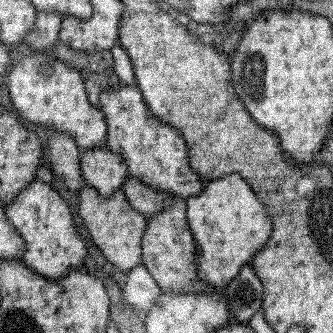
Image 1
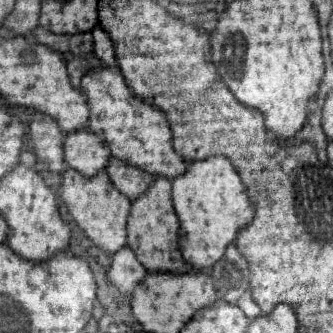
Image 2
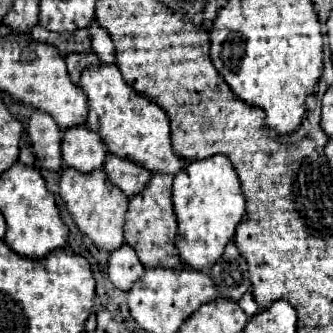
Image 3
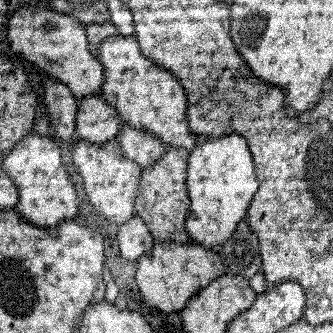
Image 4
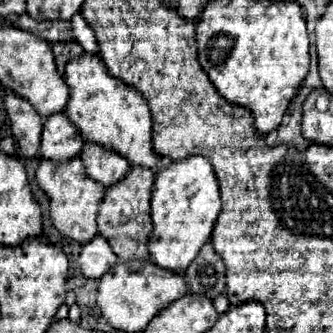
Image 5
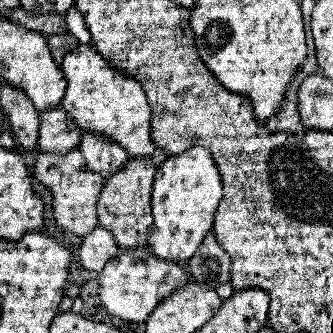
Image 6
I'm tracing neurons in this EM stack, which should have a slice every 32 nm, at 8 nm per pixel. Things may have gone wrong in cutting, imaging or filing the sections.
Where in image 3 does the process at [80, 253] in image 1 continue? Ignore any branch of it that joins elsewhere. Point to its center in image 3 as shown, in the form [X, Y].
[34, 229]

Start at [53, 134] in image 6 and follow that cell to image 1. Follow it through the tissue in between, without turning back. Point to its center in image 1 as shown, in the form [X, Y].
[105, 172]

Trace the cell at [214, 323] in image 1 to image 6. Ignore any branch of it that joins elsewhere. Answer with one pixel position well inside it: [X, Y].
[132, 286]

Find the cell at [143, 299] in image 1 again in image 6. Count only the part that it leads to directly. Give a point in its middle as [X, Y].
[96, 251]

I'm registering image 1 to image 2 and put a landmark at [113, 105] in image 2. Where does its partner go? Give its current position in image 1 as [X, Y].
[130, 122]

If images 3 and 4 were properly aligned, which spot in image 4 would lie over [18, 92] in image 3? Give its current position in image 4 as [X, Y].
[37, 63]

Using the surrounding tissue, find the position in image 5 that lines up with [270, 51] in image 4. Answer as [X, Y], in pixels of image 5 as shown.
[236, 75]

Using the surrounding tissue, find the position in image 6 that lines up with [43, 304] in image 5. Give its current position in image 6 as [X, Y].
[47, 299]

